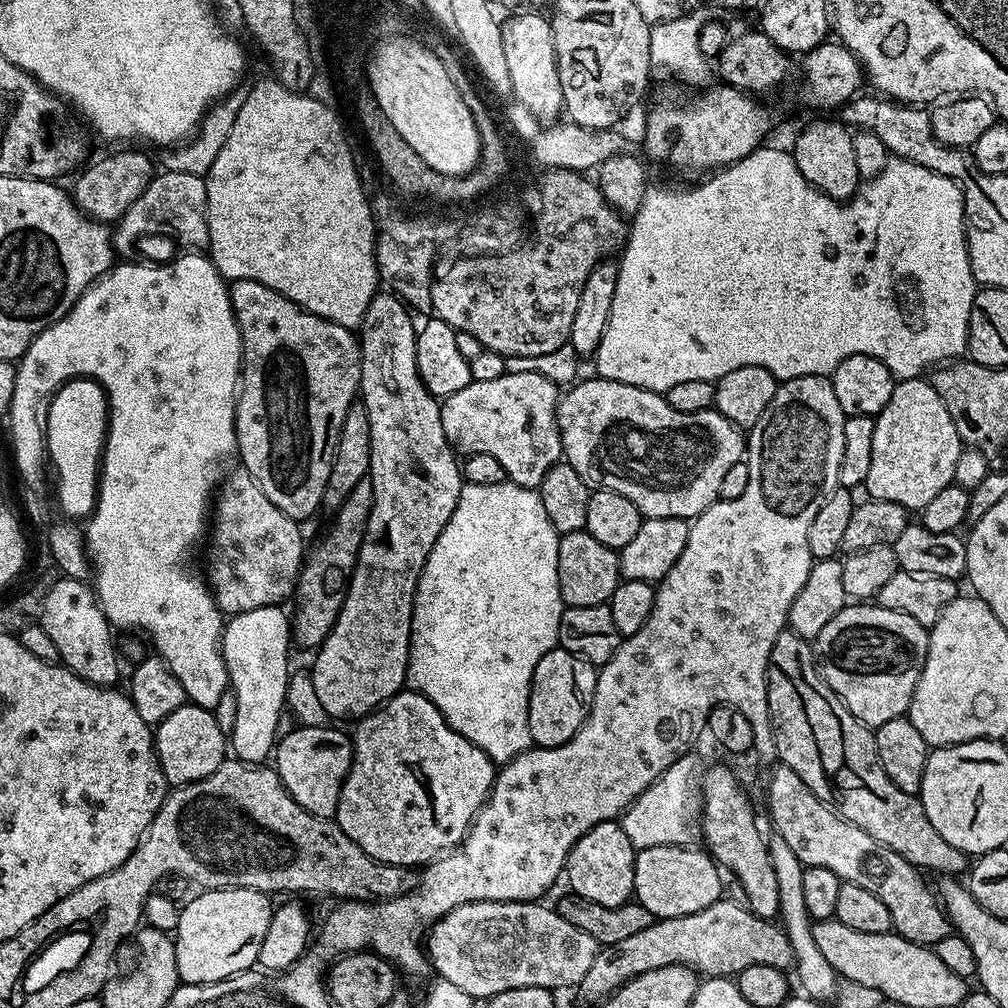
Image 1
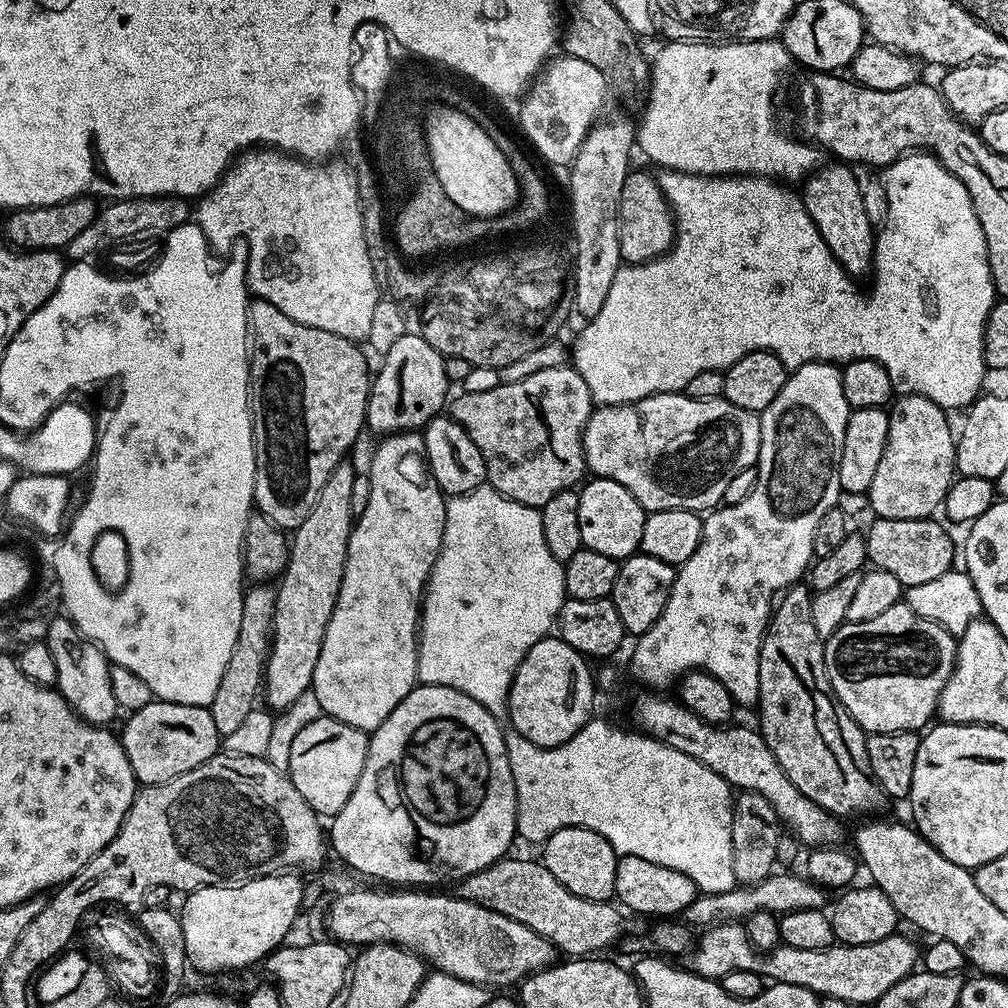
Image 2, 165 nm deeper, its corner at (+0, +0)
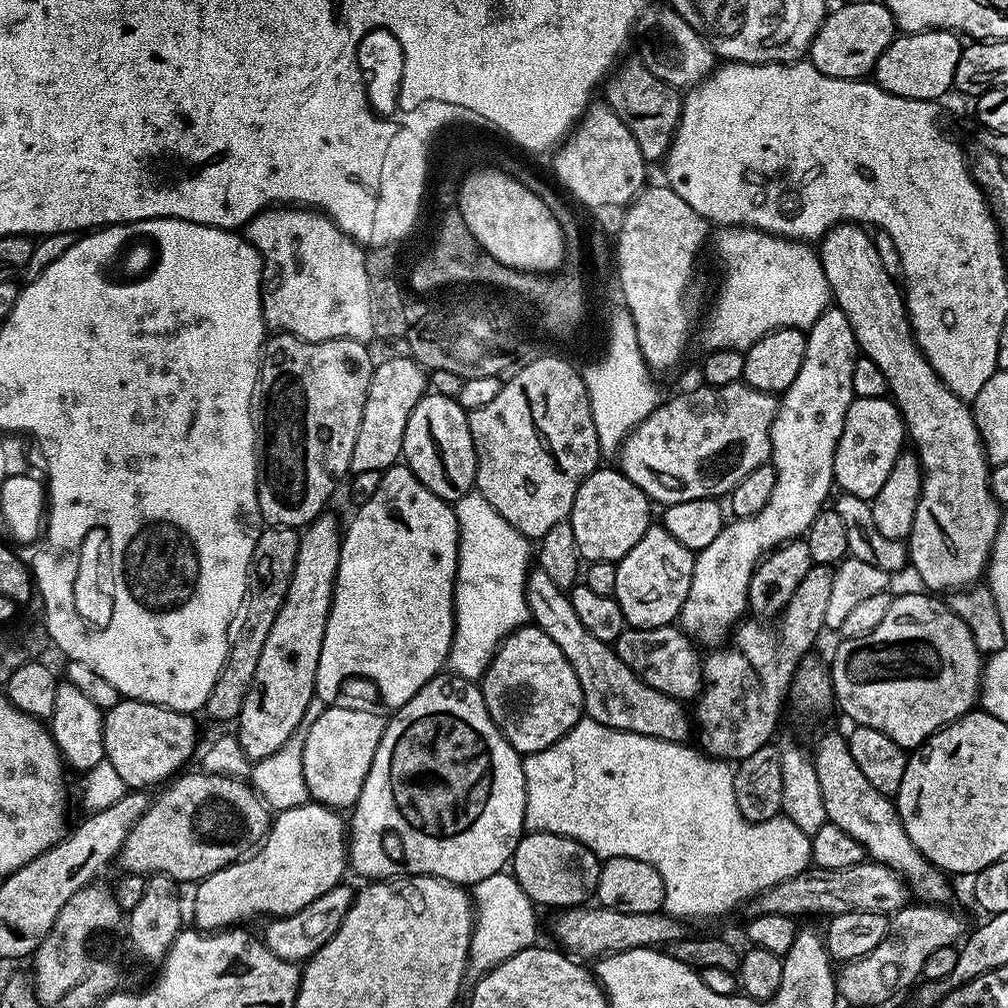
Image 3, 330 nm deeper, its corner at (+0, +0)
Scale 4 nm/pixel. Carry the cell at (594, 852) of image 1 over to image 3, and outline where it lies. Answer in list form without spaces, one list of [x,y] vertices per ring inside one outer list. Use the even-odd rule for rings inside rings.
[[[525,831],[510,861],[510,871],[518,886],[537,906],[567,910],[591,901],[596,894],[602,861],[590,849],[569,836]]]

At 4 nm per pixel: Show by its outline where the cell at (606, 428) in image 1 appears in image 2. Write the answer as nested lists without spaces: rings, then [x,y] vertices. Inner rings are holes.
[[[683,391],[655,392],[653,396],[635,400],[629,404],[605,404],[597,407],[593,411],[592,417],[588,419],[584,427],[584,462],[587,471],[593,477],[601,480],[613,480],[622,486],[626,486],[626,490],[630,490],[630,494],[634,494],[634,498],[638,498],[638,502],[648,512],[685,508],[697,514],[704,514],[709,510],[715,509],[723,501],[724,495],[726,494],[726,485],[733,480],[734,474],[738,474],[742,470],[755,465],[759,449],[760,418],[757,413],[751,412],[750,410],[742,410],[742,406],[734,406],[731,402],[723,398],[717,398],[715,400],[690,398],[689,396],[685,396]]]

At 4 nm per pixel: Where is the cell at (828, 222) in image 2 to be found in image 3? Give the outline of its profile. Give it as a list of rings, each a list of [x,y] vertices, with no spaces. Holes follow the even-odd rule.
[[[855,222],[838,224],[829,228],[828,233],[819,241],[818,255],[826,274],[831,299],[835,307],[846,314],[850,330],[854,330],[857,349],[868,356],[870,362],[882,370],[882,374],[886,374],[891,399],[904,417],[907,439],[920,460],[924,481],[918,498],[918,510],[914,510],[914,526],[906,541],[911,571],[920,575],[925,589],[936,594],[967,589],[979,581],[976,580],[979,576],[981,579],[985,575],[988,555],[992,552],[992,543],[998,534],[1002,515],[1002,505],[992,497],[990,490],[990,465],[984,454],[984,445],[980,443],[972,409],[941,382],[924,352],[916,345],[901,285],[888,273],[886,266],[882,266],[882,258],[878,258],[878,250],[872,245],[871,235]]]

